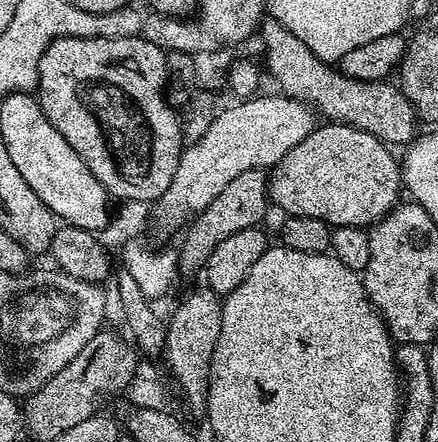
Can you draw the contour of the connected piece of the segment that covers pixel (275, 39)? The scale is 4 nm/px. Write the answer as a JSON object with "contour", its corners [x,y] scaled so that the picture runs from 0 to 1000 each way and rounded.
{"contour":[[[628,43],[605,45],[594,57],[589,84],[603,90],[603,138],[623,179],[639,190],[637,208],[646,217],[694,231],[705,247],[751,276],[806,283],[895,333],[929,330],[952,308],[950,253],[911,190],[895,186],[893,192],[886,179],[820,183],[792,174],[774,154],[726,133],[726,124],[717,124],[717,115],[708,115],[708,106],[680,88],[680,79],[664,75],[642,48]]]}

